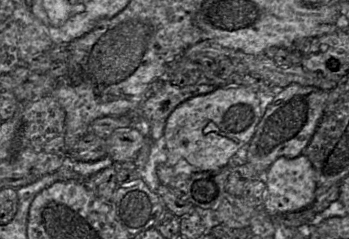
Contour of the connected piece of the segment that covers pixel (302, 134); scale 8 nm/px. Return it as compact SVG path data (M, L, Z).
M291 84L281 90L265 110L246 146L247 163L264 175L279 157L296 158L309 144L322 117L328 92L313 86Z

